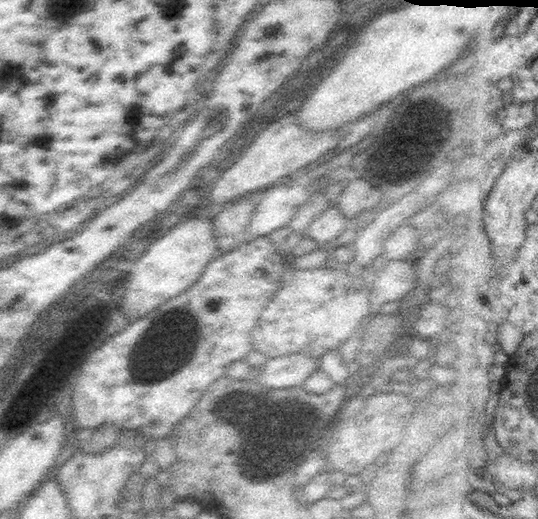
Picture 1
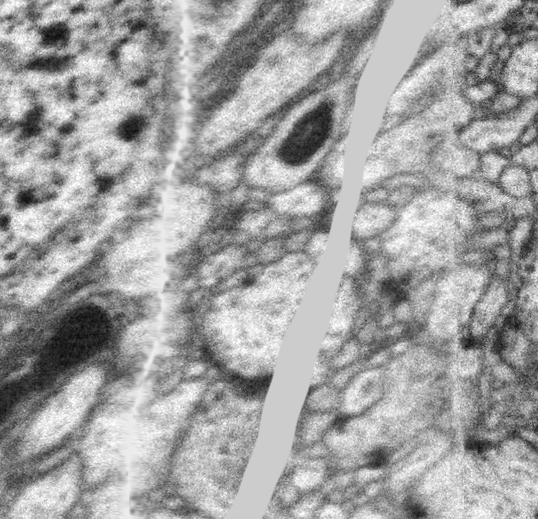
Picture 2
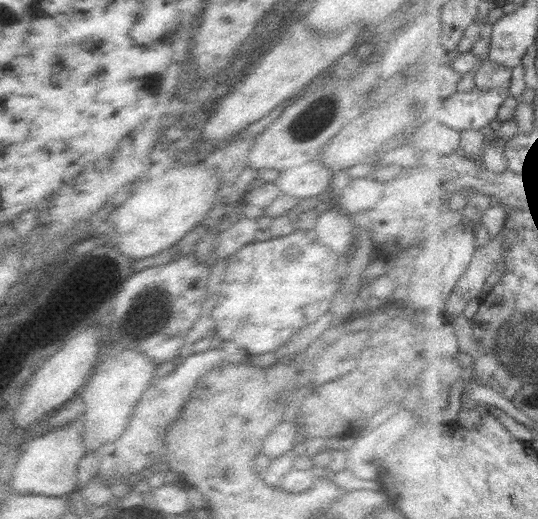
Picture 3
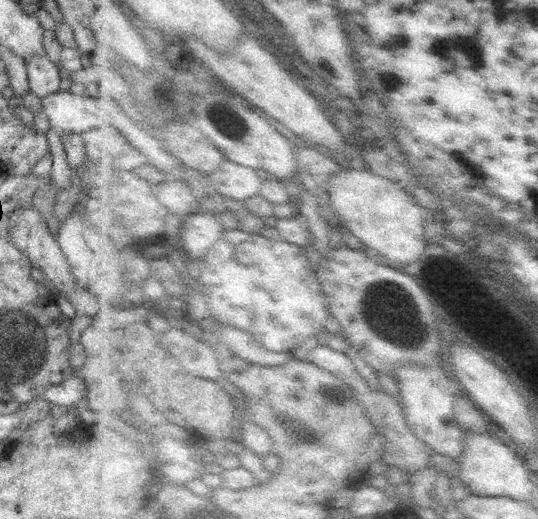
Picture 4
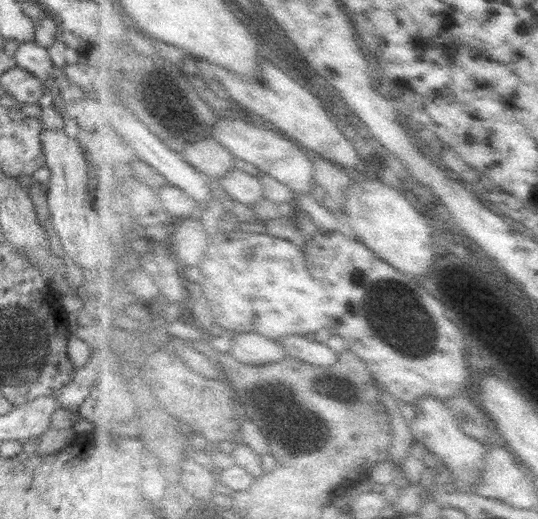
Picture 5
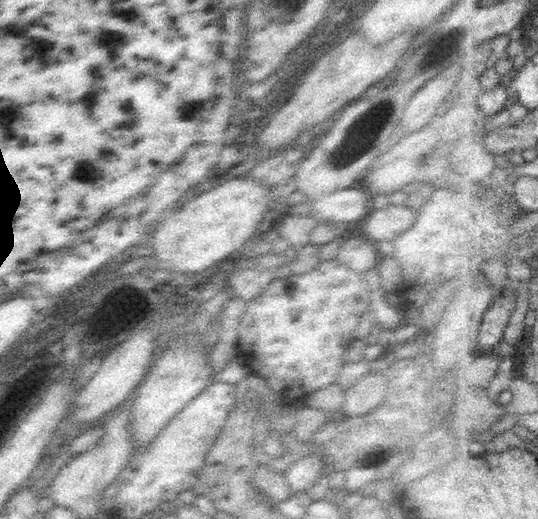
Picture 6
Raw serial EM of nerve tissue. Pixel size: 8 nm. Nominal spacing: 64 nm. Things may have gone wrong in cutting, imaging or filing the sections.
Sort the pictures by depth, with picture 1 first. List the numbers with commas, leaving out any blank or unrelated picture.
1, 5, 4, 3, 2, 6

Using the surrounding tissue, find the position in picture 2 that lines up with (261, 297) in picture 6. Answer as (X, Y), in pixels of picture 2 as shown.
(220, 292)

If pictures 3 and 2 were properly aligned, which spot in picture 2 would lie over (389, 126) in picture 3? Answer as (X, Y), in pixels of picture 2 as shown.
(401, 152)

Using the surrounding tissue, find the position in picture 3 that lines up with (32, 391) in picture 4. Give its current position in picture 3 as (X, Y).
(505, 391)

